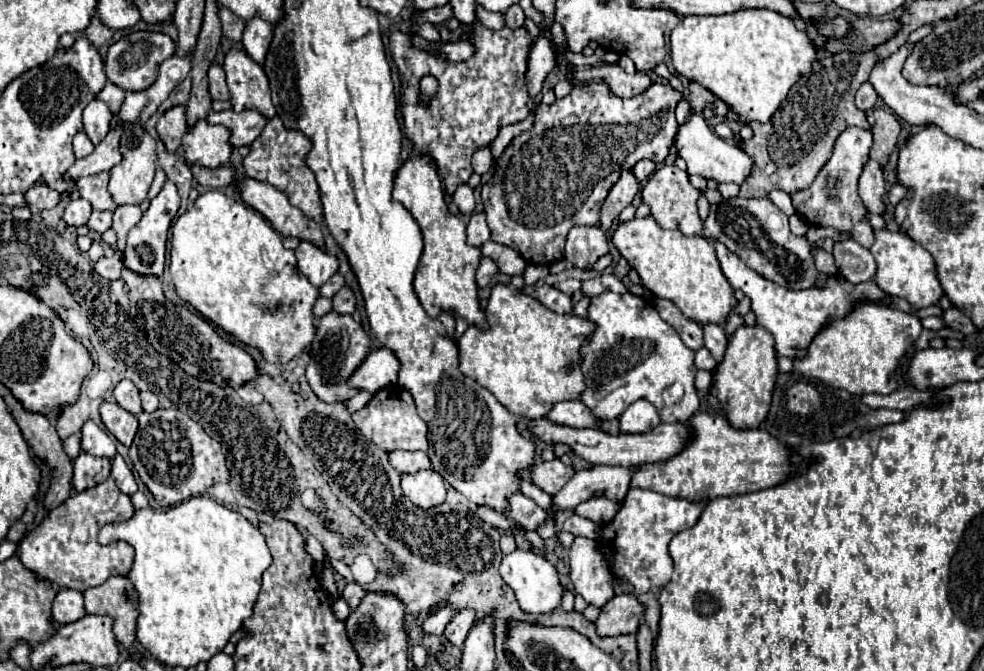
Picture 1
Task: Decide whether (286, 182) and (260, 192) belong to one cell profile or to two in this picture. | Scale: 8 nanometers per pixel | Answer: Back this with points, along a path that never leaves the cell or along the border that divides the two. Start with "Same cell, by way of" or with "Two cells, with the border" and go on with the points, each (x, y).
Two cells, with the border (245, 176), (256, 181), (270, 183), (272, 187), (282, 191), (288, 197), (288, 201), (294, 207), (301, 209), (306, 217), (319, 222)

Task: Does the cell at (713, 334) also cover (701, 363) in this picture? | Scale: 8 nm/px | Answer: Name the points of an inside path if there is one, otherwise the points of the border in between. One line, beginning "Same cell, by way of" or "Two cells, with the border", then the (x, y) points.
Two cells, with the border (703, 346), (706, 349), (708, 349), (708, 351), (710, 351), (711, 356), (714, 356), (714, 359), (717, 362)

